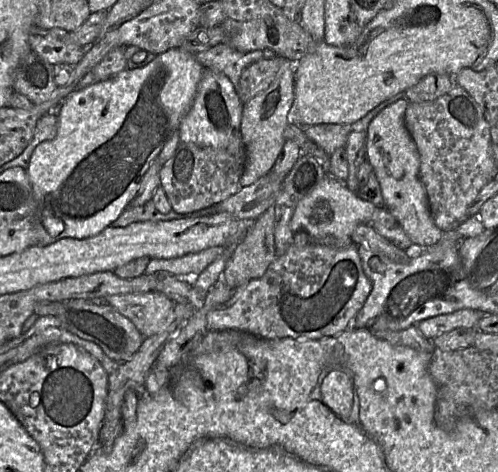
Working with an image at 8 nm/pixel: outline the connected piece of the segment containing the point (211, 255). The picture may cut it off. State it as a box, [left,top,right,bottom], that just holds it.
[145,246,224,278]

